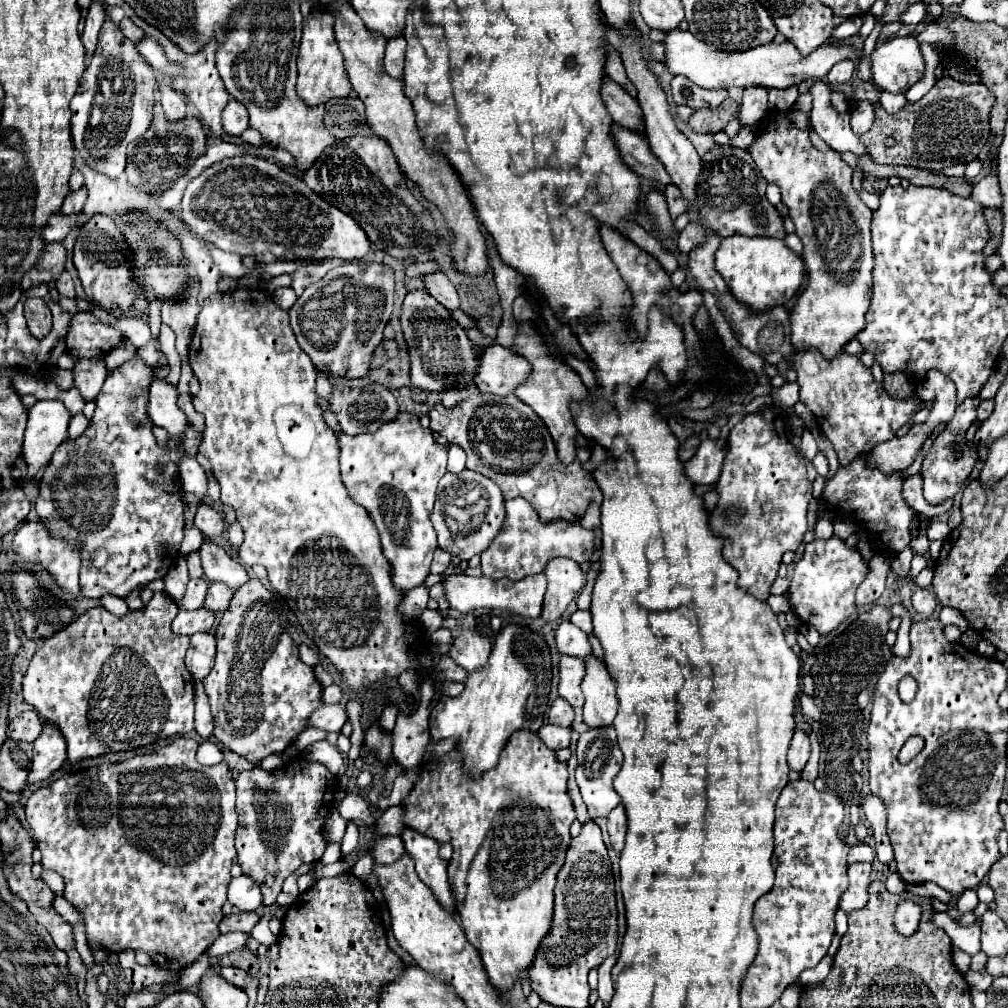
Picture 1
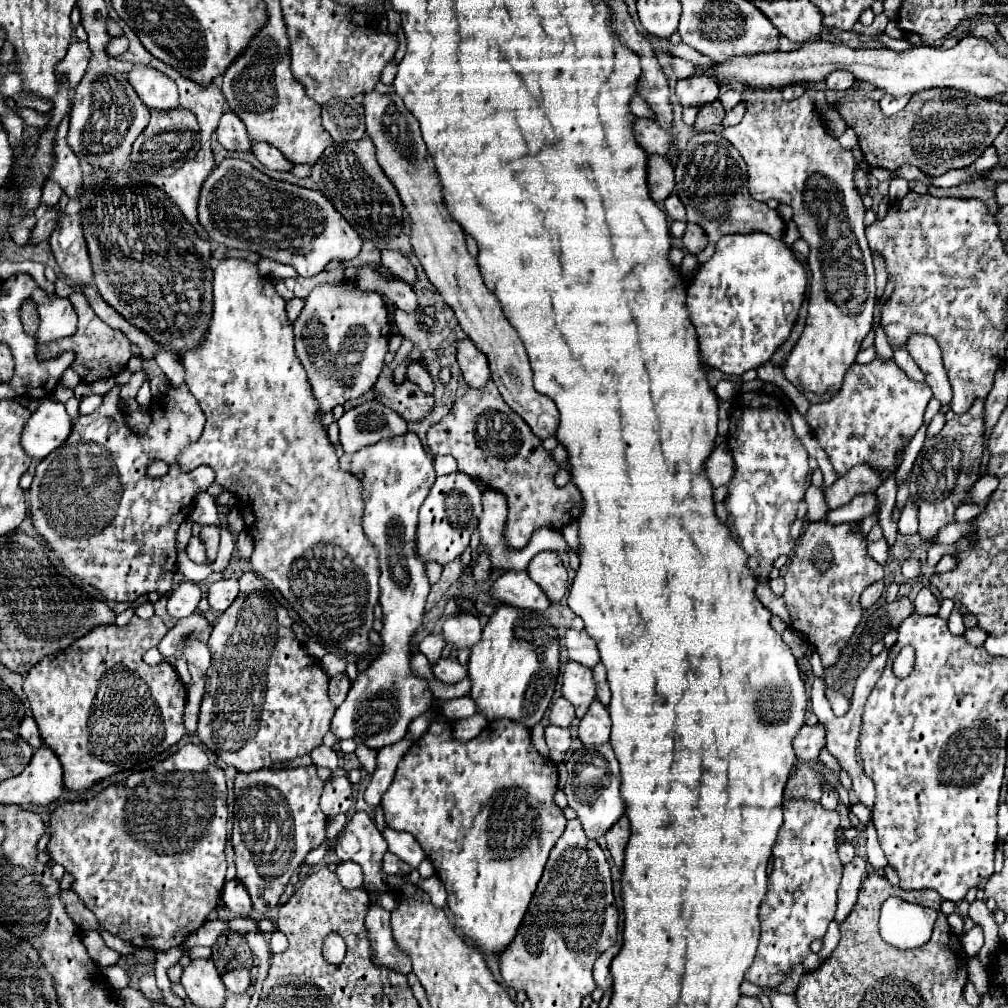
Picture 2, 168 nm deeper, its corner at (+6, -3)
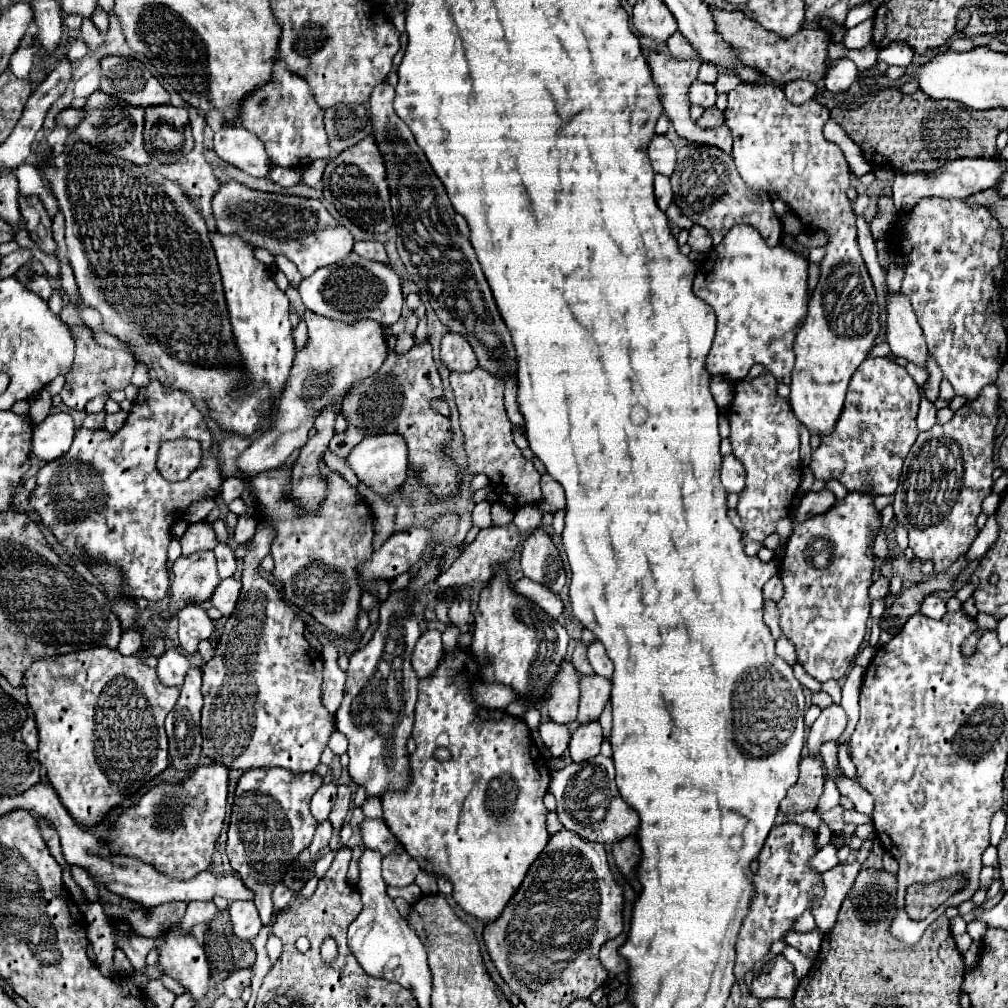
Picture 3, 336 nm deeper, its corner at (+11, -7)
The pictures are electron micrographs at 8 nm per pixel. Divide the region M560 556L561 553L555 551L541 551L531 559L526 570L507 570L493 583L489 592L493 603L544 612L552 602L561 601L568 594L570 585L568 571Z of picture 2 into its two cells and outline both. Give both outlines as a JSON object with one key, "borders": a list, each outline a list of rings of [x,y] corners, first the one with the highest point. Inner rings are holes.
{"borders":[[[[541,551],[528,563],[527,574],[537,583],[551,602],[559,602],[570,588],[568,571],[561,561],[561,553]]],[[[507,570],[493,583],[489,595],[495,605],[506,604],[539,612],[546,611],[552,604],[526,570]]]]}

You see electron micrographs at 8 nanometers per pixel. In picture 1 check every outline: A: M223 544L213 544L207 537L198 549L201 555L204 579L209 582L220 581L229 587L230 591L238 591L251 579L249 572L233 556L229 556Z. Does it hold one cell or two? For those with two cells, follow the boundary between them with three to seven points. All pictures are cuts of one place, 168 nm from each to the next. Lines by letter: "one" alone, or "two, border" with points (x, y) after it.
A: one

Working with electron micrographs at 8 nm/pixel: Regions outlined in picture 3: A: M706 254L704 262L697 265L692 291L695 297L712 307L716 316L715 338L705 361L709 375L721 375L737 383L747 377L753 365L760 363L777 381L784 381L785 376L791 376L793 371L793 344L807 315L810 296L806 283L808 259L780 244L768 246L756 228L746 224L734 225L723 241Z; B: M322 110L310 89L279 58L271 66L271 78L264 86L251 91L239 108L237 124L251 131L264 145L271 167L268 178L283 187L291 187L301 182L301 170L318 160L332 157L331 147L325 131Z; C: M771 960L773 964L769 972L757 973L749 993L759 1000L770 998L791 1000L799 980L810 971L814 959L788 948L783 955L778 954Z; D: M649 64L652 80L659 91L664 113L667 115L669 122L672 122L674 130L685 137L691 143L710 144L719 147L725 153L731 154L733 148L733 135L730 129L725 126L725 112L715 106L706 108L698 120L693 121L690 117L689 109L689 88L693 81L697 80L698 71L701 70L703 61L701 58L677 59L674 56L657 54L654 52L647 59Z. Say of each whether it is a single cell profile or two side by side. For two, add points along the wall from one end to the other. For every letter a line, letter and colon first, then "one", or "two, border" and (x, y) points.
A: one
B: two, border (271, 164), (286, 167), (300, 170)
C: two, border (783, 955), (793, 967), (794, 975), (798, 980)
D: two, border (695, 123), (706, 128), (724, 124)

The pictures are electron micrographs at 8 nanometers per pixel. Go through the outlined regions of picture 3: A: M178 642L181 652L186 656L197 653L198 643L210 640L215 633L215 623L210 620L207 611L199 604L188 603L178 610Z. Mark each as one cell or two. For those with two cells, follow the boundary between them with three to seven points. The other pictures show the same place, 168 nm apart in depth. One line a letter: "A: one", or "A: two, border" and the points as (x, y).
A: one

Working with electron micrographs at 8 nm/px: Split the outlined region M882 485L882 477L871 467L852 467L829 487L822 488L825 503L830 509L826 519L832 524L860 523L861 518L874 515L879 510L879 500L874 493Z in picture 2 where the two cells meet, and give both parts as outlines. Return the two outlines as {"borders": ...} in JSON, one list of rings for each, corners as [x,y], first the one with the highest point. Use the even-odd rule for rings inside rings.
{"borders":[[[[860,465],[852,467],[831,486],[822,489],[825,503],[832,510],[850,503],[855,495],[877,491],[880,485],[882,485],[880,474],[871,470],[869,466]]],[[[876,493],[858,494],[851,499],[850,503],[829,510],[826,519],[832,524],[840,523],[860,523],[861,518],[874,515],[879,510],[879,500]]]]}

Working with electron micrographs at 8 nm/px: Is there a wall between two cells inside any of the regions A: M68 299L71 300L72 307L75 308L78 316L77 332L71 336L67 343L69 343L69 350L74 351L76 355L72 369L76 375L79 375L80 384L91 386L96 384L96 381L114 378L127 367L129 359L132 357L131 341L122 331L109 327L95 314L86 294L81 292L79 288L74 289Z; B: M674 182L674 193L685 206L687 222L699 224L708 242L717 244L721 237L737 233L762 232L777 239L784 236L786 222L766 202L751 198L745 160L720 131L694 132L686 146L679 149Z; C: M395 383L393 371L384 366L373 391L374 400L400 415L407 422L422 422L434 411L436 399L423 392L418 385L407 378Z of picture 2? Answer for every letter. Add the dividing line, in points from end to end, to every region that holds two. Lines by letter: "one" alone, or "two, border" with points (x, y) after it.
A: one
B: one
C: one

